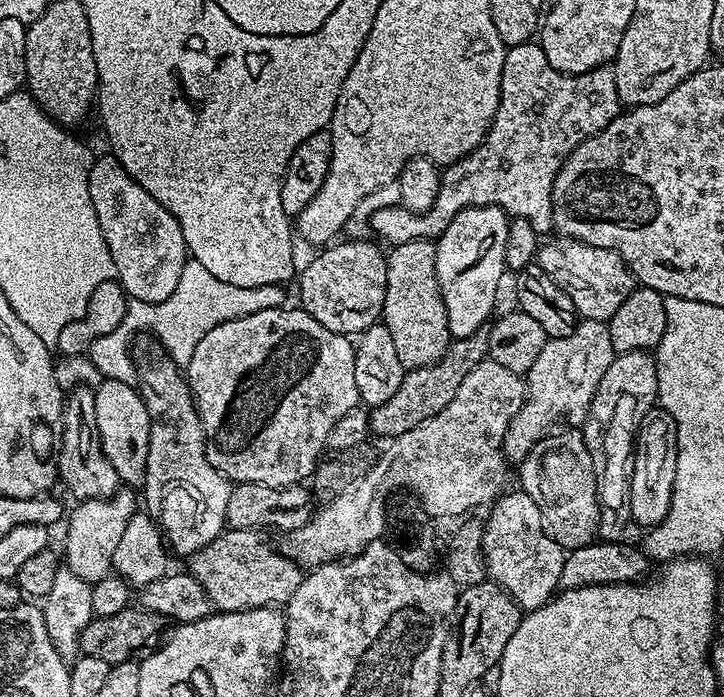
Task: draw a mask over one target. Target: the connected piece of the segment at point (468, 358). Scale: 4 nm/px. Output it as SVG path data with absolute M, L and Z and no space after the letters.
M481 330L470 334L465 340L453 339L442 359L426 367L409 369L404 375L402 385L398 386L397 393L389 401L369 411L369 431L375 437L382 437L382 440L401 437L426 418L432 418L438 411L446 410L446 406L450 406L450 401L454 399L454 394L458 394L458 386L462 386L462 378L466 378L466 374L470 374L470 370L474 370L478 362L487 359L487 331Z

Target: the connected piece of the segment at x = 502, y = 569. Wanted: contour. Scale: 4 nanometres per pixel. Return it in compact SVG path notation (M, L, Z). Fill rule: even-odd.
M522 490L515 491L505 491L484 520L484 566L487 579L506 590L522 610L531 610L557 595L566 552L546 531L546 517L538 510L536 500Z

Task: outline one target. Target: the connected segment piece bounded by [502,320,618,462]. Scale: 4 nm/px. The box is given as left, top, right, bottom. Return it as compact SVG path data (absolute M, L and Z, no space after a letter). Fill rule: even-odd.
M580 320L577 323L574 334L554 336L549 338L546 346L542 346L542 354L534 361L534 366L526 374L526 399L524 405L514 414L514 418L508 427L508 433L504 439L502 449L509 461L519 462L526 458L531 448L536 446L539 440L549 435L550 430L555 429L559 420L568 419L572 426L583 425L590 406L594 402L594 394L598 390L598 382L602 382L602 374L610 366L610 362L618 353L610 342L610 330L603 320Z

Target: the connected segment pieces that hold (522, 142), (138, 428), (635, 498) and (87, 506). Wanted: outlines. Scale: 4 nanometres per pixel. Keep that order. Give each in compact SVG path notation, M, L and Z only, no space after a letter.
M529 42L508 48L504 53L502 66L500 101L492 125L484 135L484 141L473 152L447 165L441 171L440 193L434 200L434 206L430 206L430 210L423 213L411 212L399 206L383 208L371 216L370 225L372 224L373 230L381 236L379 239L385 245L395 246L411 240L439 238L446 226L450 226L450 222L454 222L454 218L462 210L494 206L507 212L509 217L526 218L526 222L530 222L530 226L534 226L538 233L551 233L554 214L552 191L558 170L578 145L586 142L586 138L598 134L613 118L620 115L621 111L622 103L611 67L595 68L586 74L567 76L565 72L554 70L554 66L546 62L546 54L540 49L539 43Z
M104 378L99 382L101 384L95 385L94 388L94 411L98 417L98 434L102 450L110 466L114 466L117 481L140 482L144 479L147 450L150 445L151 424L146 402L129 381Z
M654 406L640 423L636 432L634 455L630 460L628 501L632 507L632 520L647 530L661 524L670 510L672 486L666 477L676 466L676 423L665 408Z
M120 488L103 500L83 500L74 507L76 508L69 511L66 520L68 528L64 562L72 573L93 584L111 573L116 547L128 522L138 512L138 498L132 491Z

